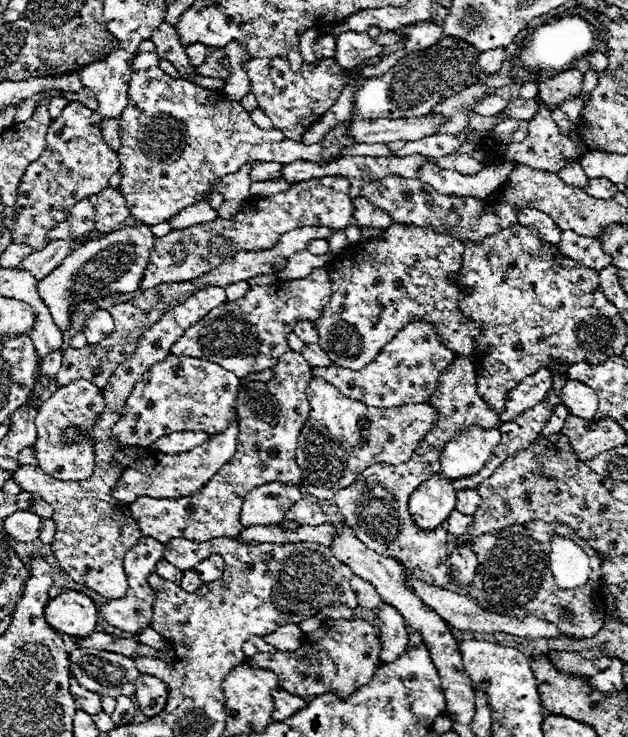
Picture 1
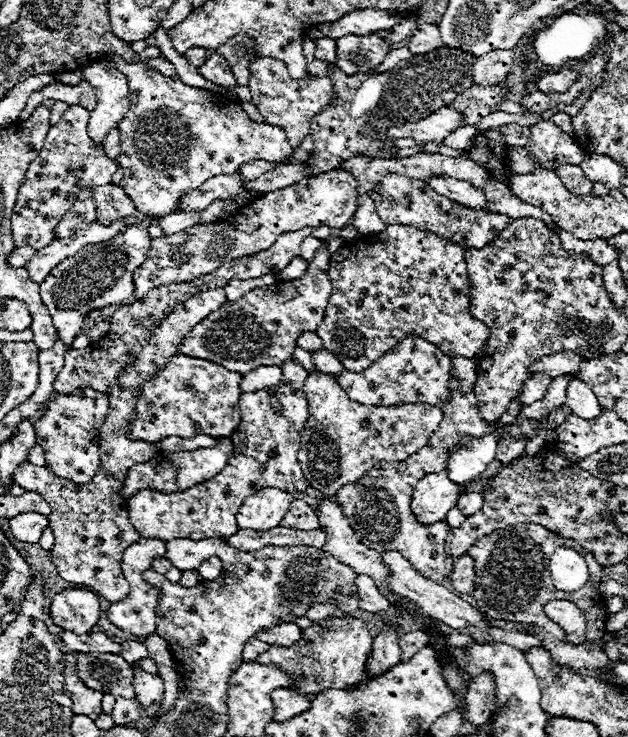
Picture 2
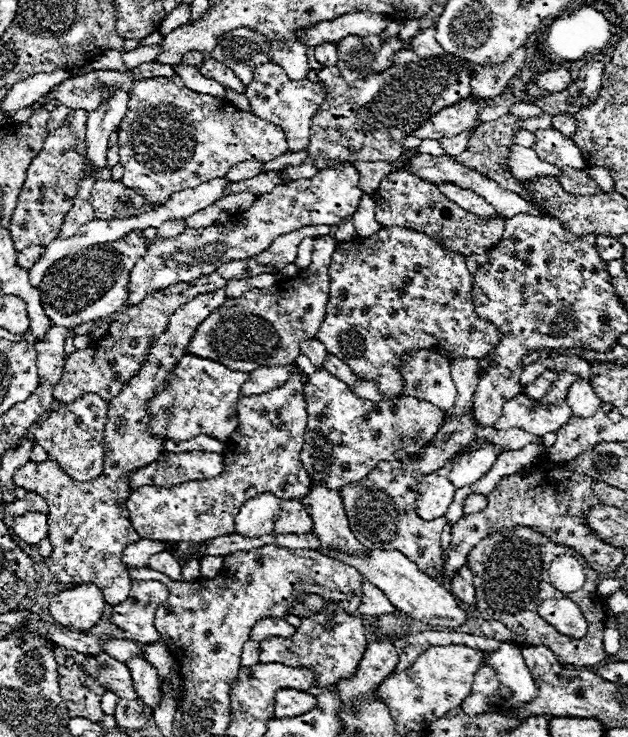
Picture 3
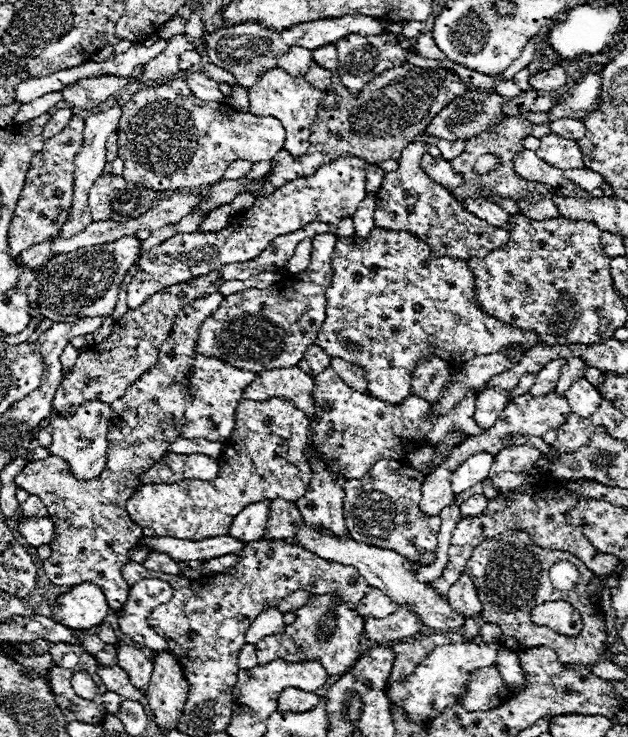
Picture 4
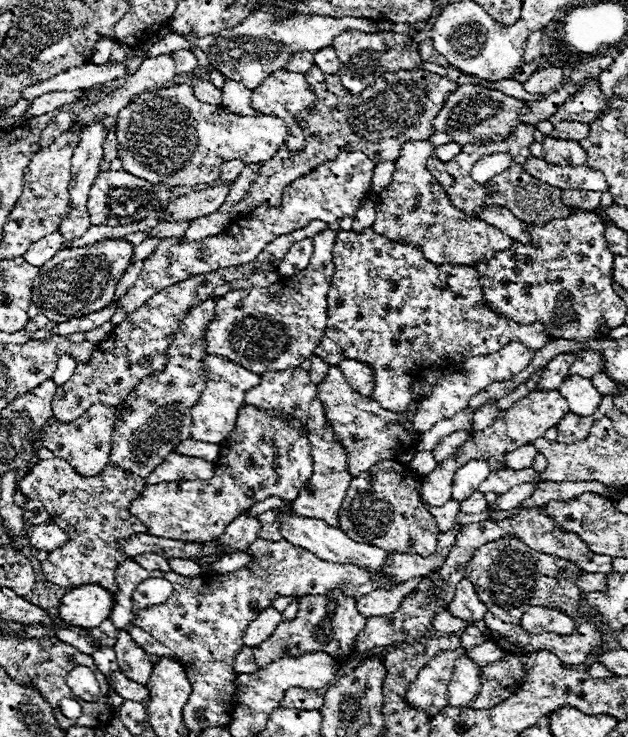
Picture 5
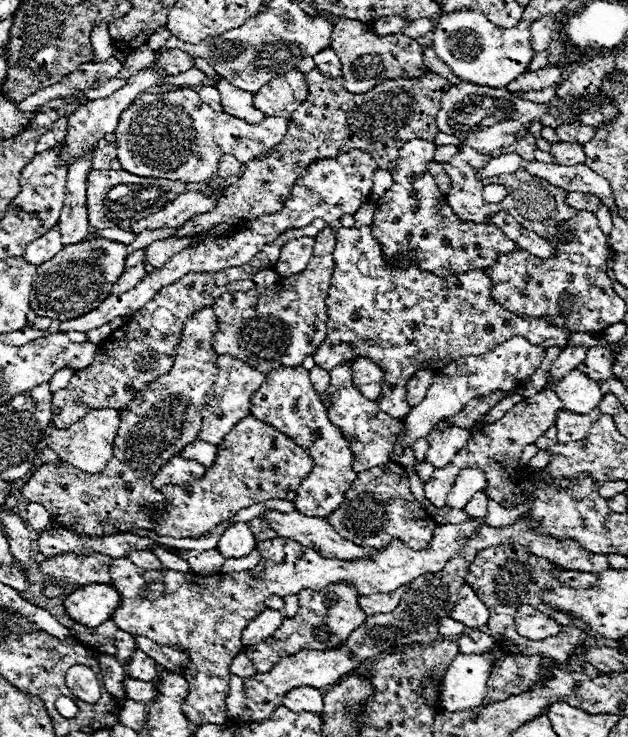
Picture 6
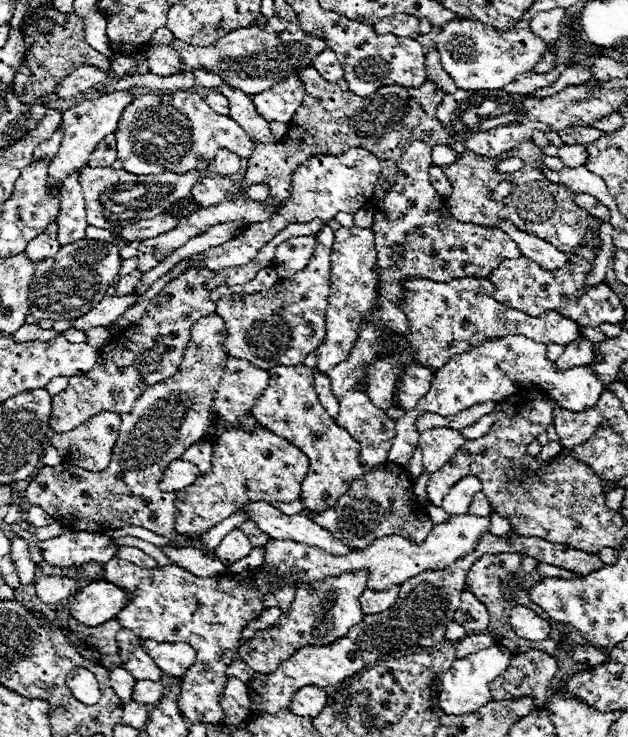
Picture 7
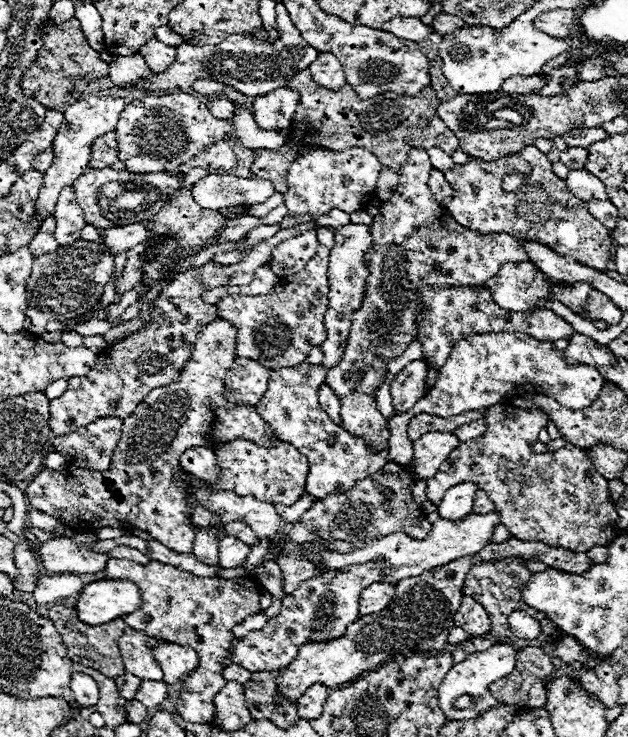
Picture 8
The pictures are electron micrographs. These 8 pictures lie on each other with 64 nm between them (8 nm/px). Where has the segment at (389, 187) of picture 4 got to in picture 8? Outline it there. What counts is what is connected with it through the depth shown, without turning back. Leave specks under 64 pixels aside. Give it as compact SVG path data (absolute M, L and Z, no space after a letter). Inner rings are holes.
M414 146L408 152L408 164L402 166L394 196L382 202L380 214L374 216L370 226L372 250L368 252L372 274L366 282L366 296L362 308L354 314L342 362L326 374L326 384L342 404L342 428L354 436L362 436L374 452L388 448L390 438L388 420L376 410L374 390L384 378L386 362L400 356L416 336L416 288L422 284L438 288L484 284L498 274L502 264L528 260L514 236L506 236L506 232L482 234L458 224L430 192L430 170L432 164L426 148Z

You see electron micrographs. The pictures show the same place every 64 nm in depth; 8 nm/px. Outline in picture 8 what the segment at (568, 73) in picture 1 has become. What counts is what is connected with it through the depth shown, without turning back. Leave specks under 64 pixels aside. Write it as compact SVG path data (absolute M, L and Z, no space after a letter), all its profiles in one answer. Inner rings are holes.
M512 76L502 84L502 90L510 94L532 94L546 86L546 76Z

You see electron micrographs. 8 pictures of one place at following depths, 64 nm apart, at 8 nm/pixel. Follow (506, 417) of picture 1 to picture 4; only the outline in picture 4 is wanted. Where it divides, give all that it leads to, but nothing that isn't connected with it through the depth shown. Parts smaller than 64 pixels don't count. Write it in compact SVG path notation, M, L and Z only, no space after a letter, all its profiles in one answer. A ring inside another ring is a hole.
M558 358L558 360L552 360L550 364L546 364L538 376L536 376L536 382L534 386L528 390L532 396L546 396L548 392L554 390L556 382L558 382L558 376L560 376L560 368L566 360L564 358Z

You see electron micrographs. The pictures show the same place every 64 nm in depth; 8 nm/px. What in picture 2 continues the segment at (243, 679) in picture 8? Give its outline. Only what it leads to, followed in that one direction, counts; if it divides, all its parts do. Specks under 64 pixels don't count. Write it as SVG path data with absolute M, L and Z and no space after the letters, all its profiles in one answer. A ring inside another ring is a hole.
M250 638L246 644L244 644L244 662L254 662L258 654L266 652L268 644L258 640L258 638Z

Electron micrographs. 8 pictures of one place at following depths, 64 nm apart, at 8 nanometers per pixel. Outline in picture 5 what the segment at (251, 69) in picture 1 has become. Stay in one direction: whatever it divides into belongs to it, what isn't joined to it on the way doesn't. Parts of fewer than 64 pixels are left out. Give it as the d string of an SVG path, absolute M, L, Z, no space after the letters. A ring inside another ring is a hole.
M288 70L270 74L266 80L262 80L262 84L258 88L252 90L252 108L256 112L268 114L268 116L278 116L278 118L286 120L286 128L288 128L286 146L292 152L300 152L306 146L304 130L302 130L302 124L298 122L298 116L300 116L302 110L312 110L314 104L316 104L316 94L312 92L312 88L306 82L306 78L302 74L288 72Z

